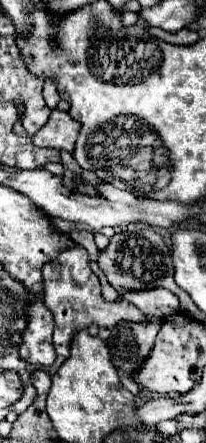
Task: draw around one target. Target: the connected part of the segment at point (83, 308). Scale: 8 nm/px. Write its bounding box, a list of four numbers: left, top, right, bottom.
[42,244,146,374]

